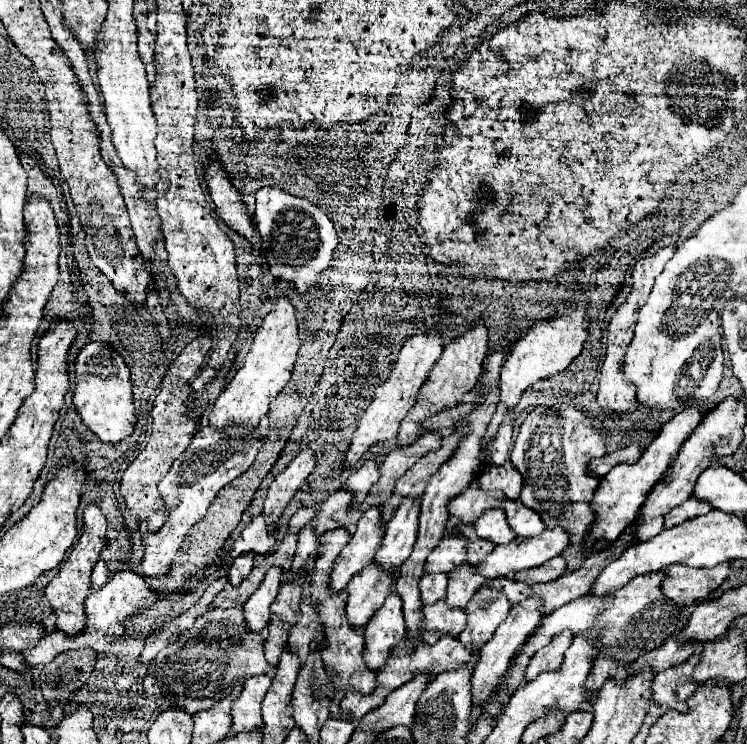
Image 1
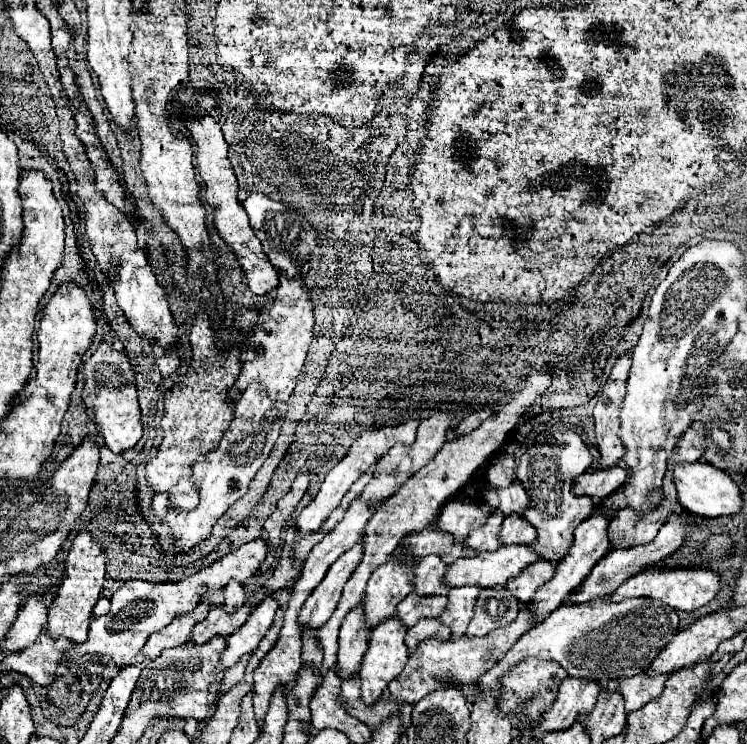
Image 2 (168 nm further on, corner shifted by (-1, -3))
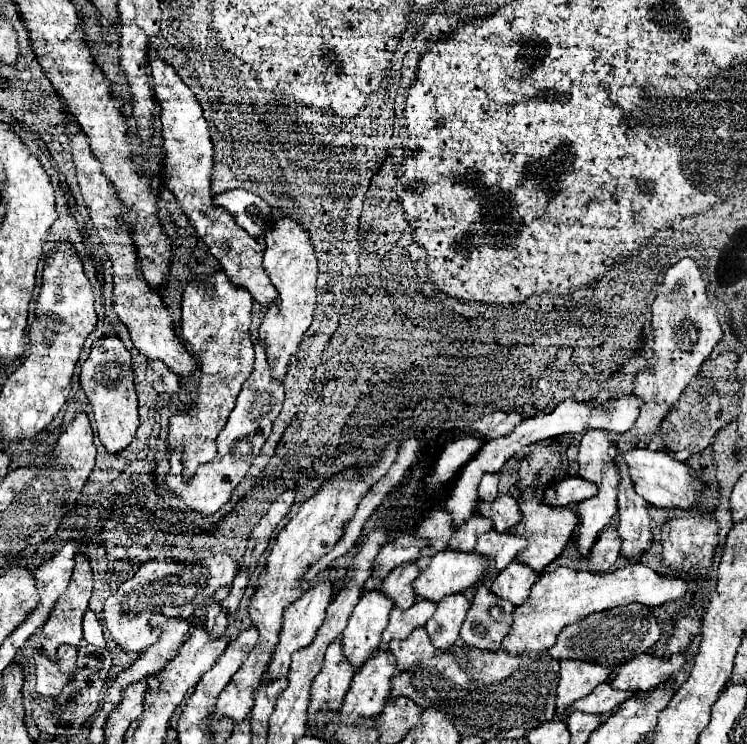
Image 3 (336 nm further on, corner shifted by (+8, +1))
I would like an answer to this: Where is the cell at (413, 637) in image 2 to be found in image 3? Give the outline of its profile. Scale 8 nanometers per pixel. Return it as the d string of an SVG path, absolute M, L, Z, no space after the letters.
M424 627L412 631L412 635L408 635L408 639L404 639L404 641L392 641L392 643L382 645L382 649L396 657L396 669L398 671L406 671L416 661L422 661L426 657L436 655L436 649L430 643Z

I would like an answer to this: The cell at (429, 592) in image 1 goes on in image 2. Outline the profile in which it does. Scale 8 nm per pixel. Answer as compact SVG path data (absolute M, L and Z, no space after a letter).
M409 593L397 605L397 615L401 617L405 627L413 627L423 617L437 617L437 615L441 615L445 605L447 605L447 597L445 595L421 597L417 593Z

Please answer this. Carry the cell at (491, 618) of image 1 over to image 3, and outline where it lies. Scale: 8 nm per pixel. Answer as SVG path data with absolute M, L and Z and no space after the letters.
M478 587L468 617L460 629L460 637L466 645L484 651L498 651L508 627L512 627L514 605L502 597L490 593L488 587Z

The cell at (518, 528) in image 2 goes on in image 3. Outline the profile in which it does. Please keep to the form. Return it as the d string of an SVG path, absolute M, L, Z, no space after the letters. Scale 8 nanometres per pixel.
M488 531L484 535L480 535L478 543L476 543L476 553L484 553L488 555L488 559L492 559L492 571L488 571L488 579L484 579L484 583L490 583L496 579L496 575L508 567L508 563L514 561L516 553L522 551L526 547L526 541L518 535L510 535L510 533L496 533L496 531Z

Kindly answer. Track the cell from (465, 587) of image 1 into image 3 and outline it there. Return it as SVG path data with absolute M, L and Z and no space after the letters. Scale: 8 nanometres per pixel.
M462 593L444 597L436 607L434 617L426 623L426 633L430 637L430 643L438 649L452 647L460 637L458 633L466 619L468 609L470 609L470 601Z

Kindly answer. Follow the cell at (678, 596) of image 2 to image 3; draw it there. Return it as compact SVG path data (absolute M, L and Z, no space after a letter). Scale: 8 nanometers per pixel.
M628 563L614 573L592 575L588 571L572 571L568 567L556 567L536 581L526 603L514 609L514 625L510 635L504 639L502 649L508 653L524 651L544 651L556 643L558 633L568 627L568 623L578 623L580 619L600 613L612 607L622 607L628 603L642 603L648 607L658 607L666 601L684 597L688 585L684 579L670 579L654 573L642 563Z

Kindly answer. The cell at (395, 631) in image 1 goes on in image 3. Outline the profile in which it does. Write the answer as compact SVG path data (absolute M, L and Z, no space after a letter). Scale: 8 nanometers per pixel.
M378 651L372 659L368 659L354 673L352 685L340 709L340 723L356 725L362 719L380 715L390 697L390 679L394 677L394 671L396 659L386 651Z

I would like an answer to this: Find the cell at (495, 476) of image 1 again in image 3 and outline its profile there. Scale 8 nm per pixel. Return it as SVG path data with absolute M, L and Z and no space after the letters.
M502 495L492 503L482 503L480 501L478 511L480 511L480 515L492 519L494 529L500 531L500 533L510 531L522 519L518 501L514 497L510 497L510 495Z

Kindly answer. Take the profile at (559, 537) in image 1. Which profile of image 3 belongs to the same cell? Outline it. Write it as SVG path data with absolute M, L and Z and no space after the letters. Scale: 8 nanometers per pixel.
M440 551L434 555L414 581L414 593L418 599L428 599L438 603L446 595L464 593L472 587L486 569L488 561L478 553L462 551Z

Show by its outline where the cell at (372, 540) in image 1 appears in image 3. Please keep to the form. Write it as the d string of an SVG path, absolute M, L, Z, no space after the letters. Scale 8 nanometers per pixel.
M320 583L316 587L310 587L308 591L302 593L302 597L298 601L294 601L286 613L284 613L284 625L282 625L282 633L280 633L280 643L274 651L274 659L264 675L264 681L270 681L270 679L280 679L280 677L286 677L288 675L288 669L290 669L290 657L294 651L300 651L304 647L308 647L314 637L316 637L316 631L320 627L320 623L324 621L324 615L326 615L326 607L330 605L330 599L332 599L332 583Z

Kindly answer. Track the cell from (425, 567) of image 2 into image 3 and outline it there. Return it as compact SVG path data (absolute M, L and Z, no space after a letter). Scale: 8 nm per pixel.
M404 563L396 567L382 583L380 591L394 601L394 607L398 609L408 609L416 603L416 595L412 591L412 583L418 577L420 569L416 563Z

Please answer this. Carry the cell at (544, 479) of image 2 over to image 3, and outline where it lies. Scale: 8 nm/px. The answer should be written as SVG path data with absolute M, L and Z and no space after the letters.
M538 443L534 445L534 451L528 459L520 461L518 465L518 479L520 479L520 489L522 489L522 499L520 499L520 511L522 511L522 521L512 527L512 535L520 535L528 541L528 547L516 555L518 563L528 565L536 573L542 573L556 557L562 555L566 549L568 541L572 539L574 527L578 525L578 517L574 511L568 507L550 507L544 503L544 493L552 483L552 473L560 469L560 451L554 443Z

